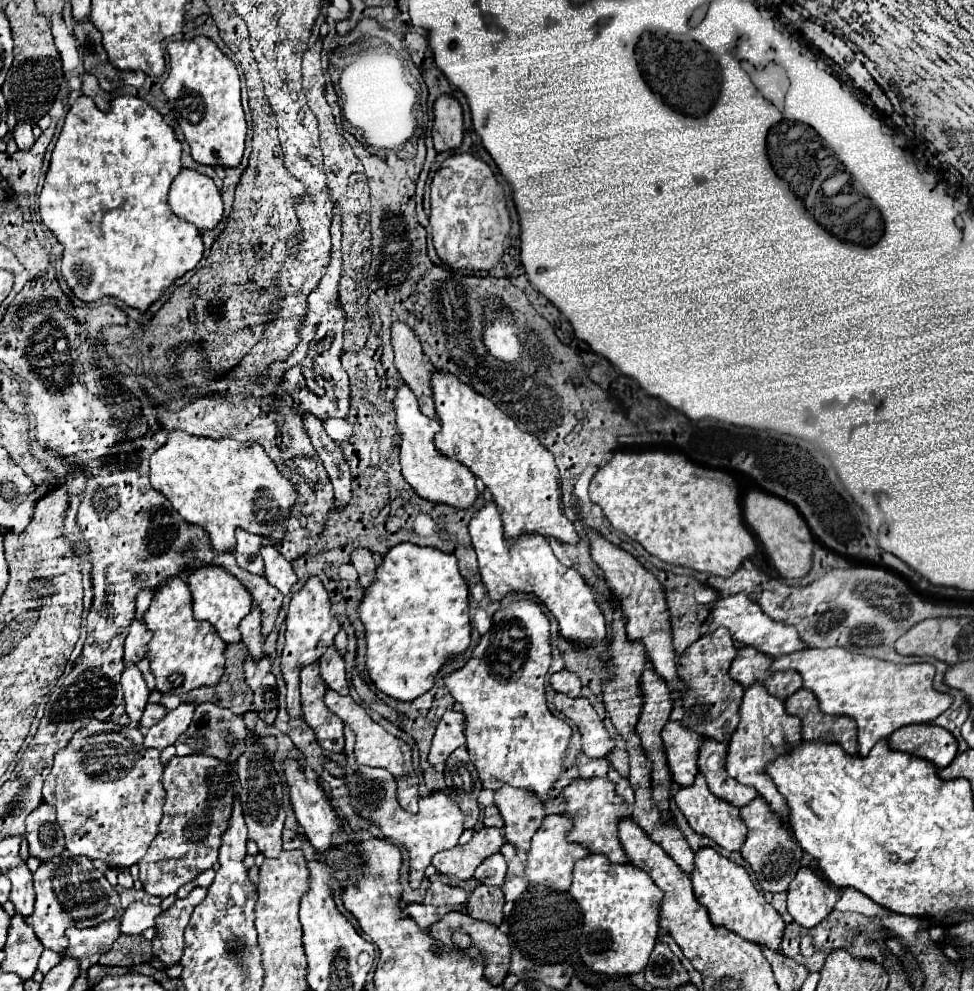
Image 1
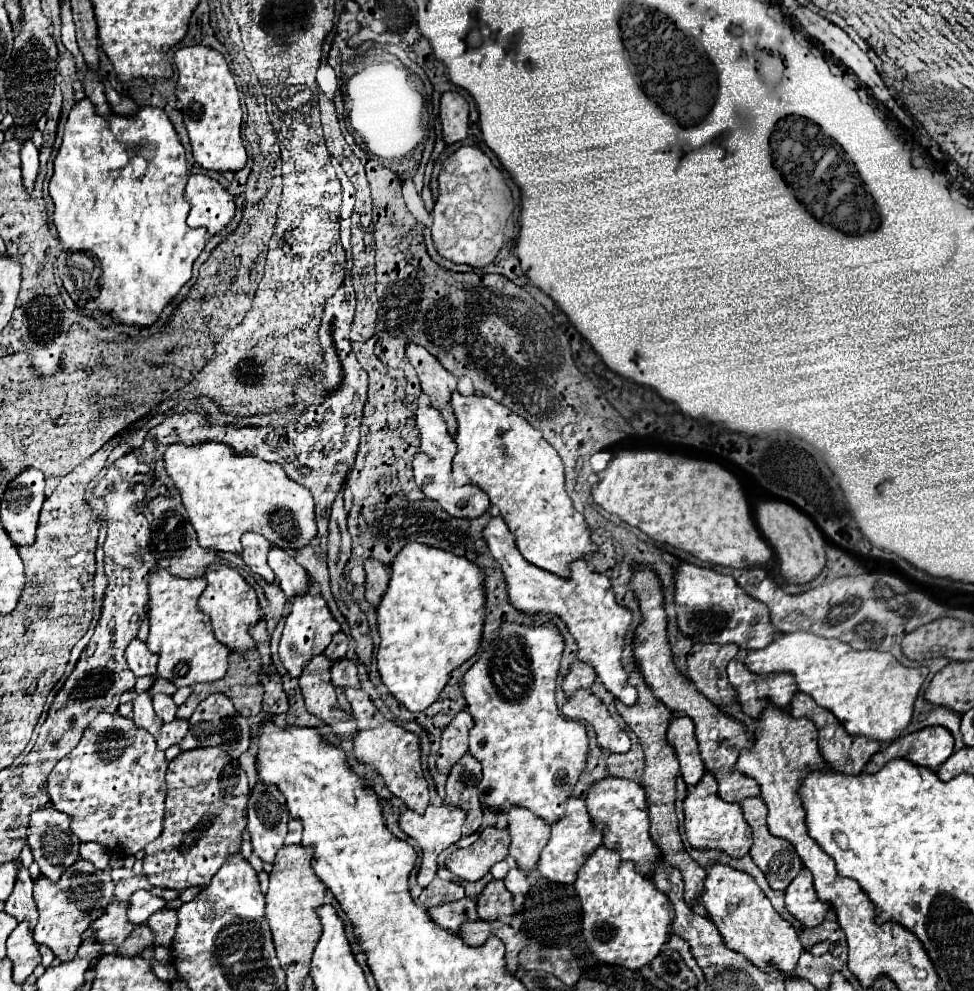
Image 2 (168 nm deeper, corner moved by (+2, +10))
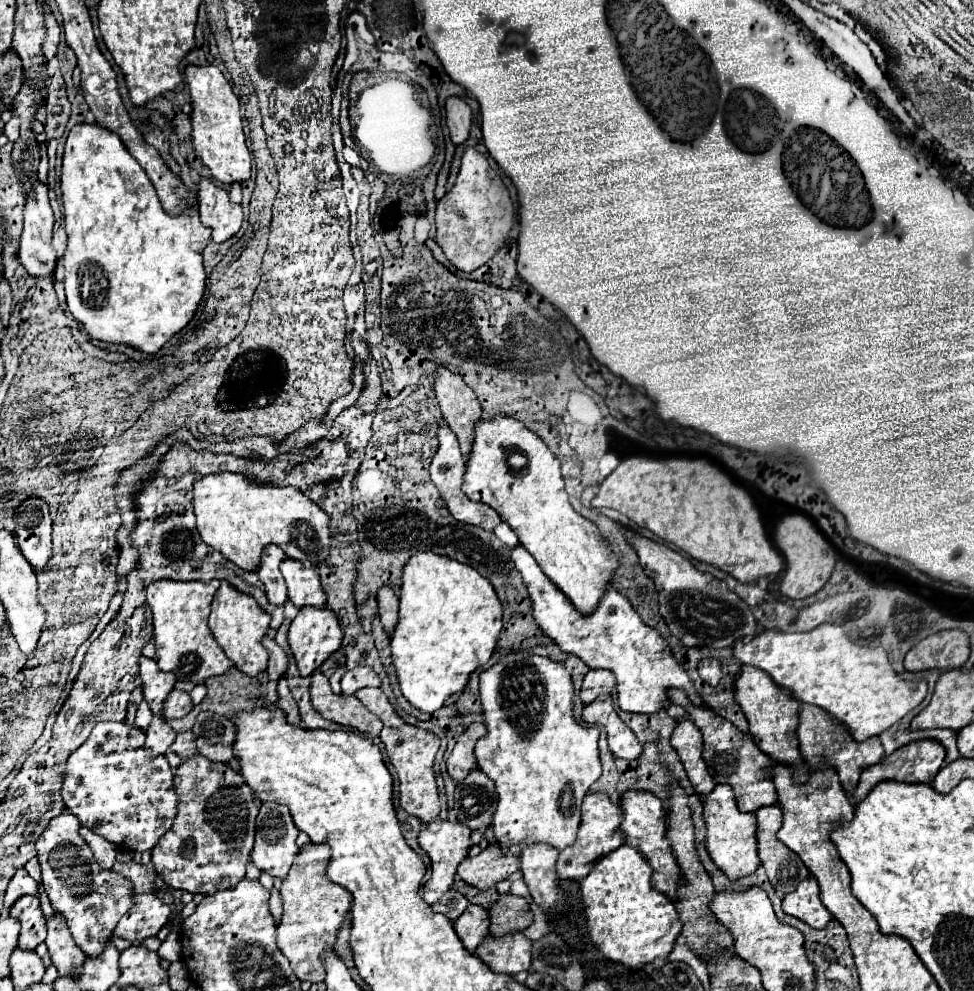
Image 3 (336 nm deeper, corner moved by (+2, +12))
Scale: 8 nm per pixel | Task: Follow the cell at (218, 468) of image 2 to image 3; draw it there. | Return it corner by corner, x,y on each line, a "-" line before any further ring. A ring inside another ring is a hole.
238,473
206,475
194,483
194,513
202,541
220,551
228,561
236,563
244,571
256,571
260,567
262,551
268,545
278,545
290,559
302,563
308,561
312,565
318,565
330,553
330,517
310,497
304,497
304,493
294,487
260,485

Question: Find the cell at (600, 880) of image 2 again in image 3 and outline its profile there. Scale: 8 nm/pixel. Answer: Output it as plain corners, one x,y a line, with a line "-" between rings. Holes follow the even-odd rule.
622,845
602,857
580,883
590,939
600,947
604,957
626,967
652,963
656,957
666,959
682,929
674,901
658,893
650,877
652,867
648,861
634,847

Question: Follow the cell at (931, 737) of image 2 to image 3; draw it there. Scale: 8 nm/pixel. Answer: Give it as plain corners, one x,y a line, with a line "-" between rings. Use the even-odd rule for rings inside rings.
924,739
924,741
914,741
910,745
904,745
902,749
898,749
896,753
888,755
882,759
882,763
874,765
874,767
868,767
862,777
860,777
860,783
856,787
856,791
852,793
852,805
858,805
860,801
864,801
864,797
874,789
876,783
880,781
902,781
902,783
930,783
932,777
936,777
936,773
940,771
942,763
944,763
944,757
946,757
946,751
944,747
938,743
938,741
930,741
930,739

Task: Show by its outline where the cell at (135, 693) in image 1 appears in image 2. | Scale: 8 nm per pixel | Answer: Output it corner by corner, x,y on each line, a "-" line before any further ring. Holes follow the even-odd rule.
148,691
144,693
132,693
134,699
132,699
132,705
134,705
134,711
132,711
132,719
136,721
136,725
144,727
150,735
158,735
158,729
162,725
162,719
156,717
154,709
152,709
152,701
150,701
150,695

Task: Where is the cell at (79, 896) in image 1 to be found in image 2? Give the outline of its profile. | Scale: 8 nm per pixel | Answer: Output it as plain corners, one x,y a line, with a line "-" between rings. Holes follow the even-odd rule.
80,861
80,867
72,865
64,871
64,875
60,875
56,883
40,875
34,881
34,899
40,913
40,919
34,927
34,941
48,945
62,961
72,961
82,941
80,935
94,919
104,913
104,907
114,901
114,881
110,879
110,873
106,869
98,871
92,867
92,863

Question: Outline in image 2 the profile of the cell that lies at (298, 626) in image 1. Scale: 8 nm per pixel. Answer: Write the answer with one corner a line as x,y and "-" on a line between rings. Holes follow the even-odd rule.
302,593
296,595
292,601
292,611
286,617
286,625
282,631
280,639
280,661
290,673
290,677
300,677
302,669
308,665
308,661
314,655
320,655
332,641
332,635
340,631
340,623
332,617
326,601
322,595
312,595
312,593

